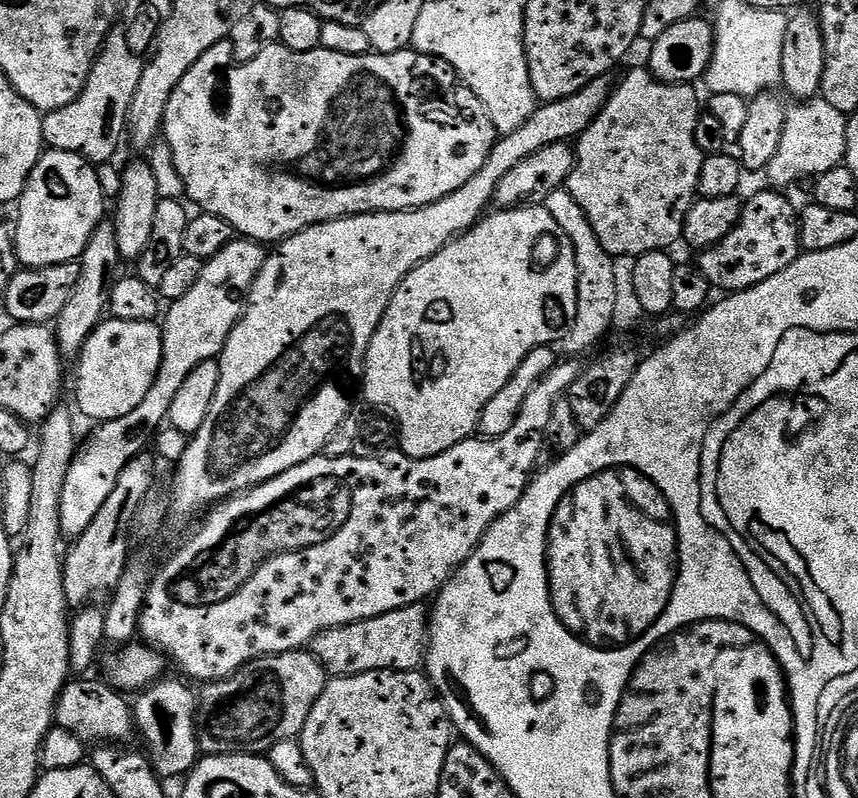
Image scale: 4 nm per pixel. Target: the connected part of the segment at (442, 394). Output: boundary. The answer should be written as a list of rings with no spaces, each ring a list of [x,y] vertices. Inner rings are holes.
[[[532,206],[489,211],[487,215],[476,221],[474,227],[469,228],[466,232],[461,232],[455,240],[452,240],[442,250],[438,250],[438,254],[434,254],[429,260],[423,260],[396,287],[396,293],[390,298],[390,306],[386,306],[380,324],[376,327],[376,333],[372,335],[368,352],[364,355],[364,375],[362,377],[364,396],[370,403],[377,404],[375,406],[377,409],[391,413],[398,425],[399,451],[406,456],[411,456],[413,460],[425,460],[431,456],[437,456],[450,450],[458,442],[469,439],[480,427],[480,415],[486,402],[490,402],[490,398],[494,398],[494,394],[498,394],[498,390],[502,390],[502,386],[510,382],[522,358],[526,358],[530,350],[546,348],[563,341],[564,336],[572,331],[572,323],[578,310],[578,266],[574,258],[574,246],[570,238],[562,234],[562,226],[558,226],[558,222],[550,218],[547,207],[528,207]]]

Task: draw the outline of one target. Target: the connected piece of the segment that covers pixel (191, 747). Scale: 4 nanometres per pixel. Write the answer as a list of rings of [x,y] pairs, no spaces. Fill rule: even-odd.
[[[161,679],[143,689],[140,696],[134,700],[134,724],[144,735],[148,743],[147,751],[156,775],[161,778],[180,776],[191,772],[198,759],[198,745],[196,742],[196,706],[198,696],[191,692],[184,684],[176,680]],[[152,751],[152,752],[151,752]]]

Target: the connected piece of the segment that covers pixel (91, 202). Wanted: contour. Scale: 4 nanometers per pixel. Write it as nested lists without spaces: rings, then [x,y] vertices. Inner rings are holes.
[[[45,151],[28,176],[28,185],[18,201],[20,217],[14,223],[17,261],[24,268],[45,268],[79,261],[86,250],[86,242],[90,242],[90,234],[94,234],[101,220],[105,219],[104,204],[106,198],[102,194],[102,186],[98,186],[98,174],[89,161],[78,154]]]

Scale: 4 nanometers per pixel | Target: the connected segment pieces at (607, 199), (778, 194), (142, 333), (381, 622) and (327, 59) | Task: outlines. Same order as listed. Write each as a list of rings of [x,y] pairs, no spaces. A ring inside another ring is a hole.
[[[647,67],[636,68],[613,87],[598,118],[575,141],[576,165],[568,175],[566,190],[582,206],[598,242],[613,258],[663,252],[684,235],[684,219],[697,195],[705,158],[694,142],[694,126],[702,111],[694,89],[691,83],[664,84]]]
[[[767,191],[754,193],[752,201],[744,204],[742,214],[738,218],[738,226],[734,226],[734,230],[730,230],[730,234],[726,234],[726,238],[722,238],[717,244],[712,244],[699,253],[698,266],[702,270],[702,274],[706,274],[713,289],[720,291],[721,288],[721,293],[731,294],[753,288],[766,282],[766,278],[774,278],[774,274],[782,274],[782,270],[786,270],[786,266],[790,266],[790,262],[794,262],[802,255],[798,208],[795,208],[784,197],[787,195],[783,191]]]
[[[105,319],[100,325],[92,331],[90,338],[85,342],[84,349],[80,352],[76,368],[76,404],[75,407],[80,407],[79,415],[81,417],[89,416],[92,422],[103,422],[113,420],[114,418],[122,418],[122,414],[130,414],[130,410],[134,410],[134,406],[138,406],[138,402],[142,402],[142,398],[146,398],[146,393],[149,392],[150,386],[154,386],[154,378],[158,374],[158,366],[162,362],[162,338],[164,333],[161,325],[156,322],[122,322],[121,320]]]
[[[412,604],[409,608],[328,628],[313,638],[310,651],[332,678],[367,672],[414,672],[426,660],[429,619],[430,612],[424,604]]]
[[[277,42],[261,50],[252,60],[234,62],[231,43],[216,44],[206,50],[206,54],[202,54],[202,58],[198,58],[198,62],[190,66],[186,78],[178,82],[174,94],[170,94],[170,106],[166,106],[162,129],[163,139],[168,141],[172,151],[174,166],[178,174],[182,174],[187,199],[192,199],[200,212],[209,212],[222,218],[241,237],[272,246],[328,220],[341,220],[344,216],[359,216],[366,212],[406,212],[409,208],[421,208],[438,202],[438,198],[446,198],[446,194],[458,190],[458,186],[470,182],[470,178],[478,174],[478,170],[482,170],[482,162],[486,162],[492,152],[498,133],[486,106],[482,106],[482,102],[473,92],[461,86],[451,71],[438,66],[435,59],[416,58],[416,61],[412,61],[411,55],[413,56],[411,51],[405,50],[385,56],[347,56],[334,54],[321,47],[312,52],[295,52]],[[419,112],[424,115],[425,124],[416,132],[416,144],[404,144],[401,148],[376,148],[383,140],[402,139],[408,132],[407,126],[404,125],[408,115],[416,116]]]

